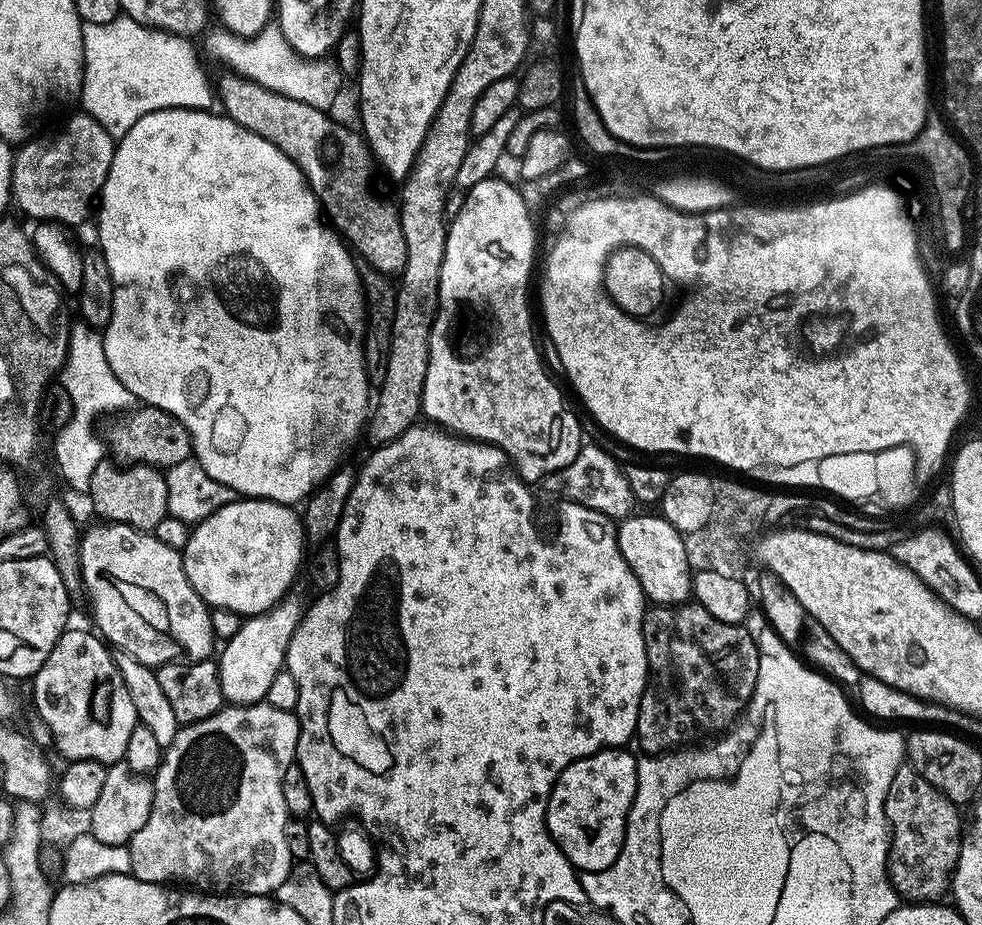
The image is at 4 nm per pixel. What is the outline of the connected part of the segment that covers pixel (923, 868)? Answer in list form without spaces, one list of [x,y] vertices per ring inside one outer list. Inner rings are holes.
[[[902,766],[898,774],[888,782],[888,793],[884,803],[884,815],[888,818],[890,843],[888,845],[888,881],[901,901],[914,904],[940,902],[949,895],[952,876],[960,857],[962,839],[961,809],[946,799],[926,778],[918,775],[911,766]]]

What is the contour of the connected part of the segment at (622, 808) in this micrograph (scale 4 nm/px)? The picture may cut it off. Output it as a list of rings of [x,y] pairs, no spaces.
[[[623,747],[604,748],[590,754],[562,770],[558,782],[548,799],[548,829],[554,842],[566,858],[580,872],[601,872],[616,861],[624,845],[624,831],[628,825],[628,812],[632,809],[636,793],[635,755],[624,752]]]

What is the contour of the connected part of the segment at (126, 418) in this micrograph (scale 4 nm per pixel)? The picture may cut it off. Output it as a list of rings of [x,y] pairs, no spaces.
[[[137,406],[113,420],[116,421],[108,428],[106,448],[111,455],[113,452],[117,456],[115,459],[121,465],[149,464],[151,468],[167,470],[192,456],[192,439],[187,430],[161,408]]]

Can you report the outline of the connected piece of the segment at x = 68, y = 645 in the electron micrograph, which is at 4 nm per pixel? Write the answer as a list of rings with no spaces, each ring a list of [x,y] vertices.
[[[72,626],[61,634],[58,642],[54,642],[54,650],[50,650],[50,658],[42,662],[31,681],[32,696],[36,699],[37,714],[52,731],[56,748],[65,756],[65,761],[93,760],[104,765],[119,764],[126,754],[130,734],[138,723],[134,701],[130,699],[130,690],[126,690],[126,682],[122,682],[122,674],[109,645],[95,631],[92,632]]]

